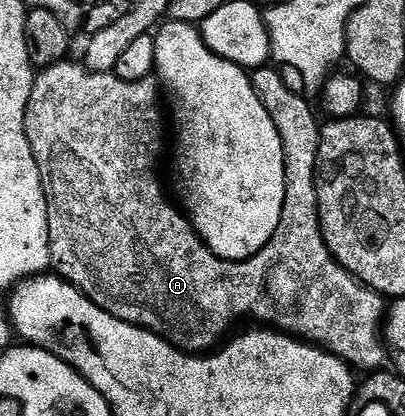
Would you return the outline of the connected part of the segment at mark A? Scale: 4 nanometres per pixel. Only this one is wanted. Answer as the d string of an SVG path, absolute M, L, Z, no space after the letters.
M63 62L53 64L41 69L34 77L32 94L28 98L28 110L24 118L24 130L28 134L28 146L32 146L32 154L40 166L40 178L46 195L46 209L48 210L48 234L50 235L50 262L53 271L62 279L66 280L74 288L78 288L100 310L112 314L129 324L139 324L157 336L163 336L177 348L191 354L206 354L217 349L223 343L226 331L237 322L241 316L254 315L255 321L266 326L273 326L279 332L285 332L305 340L318 347L326 349L334 356L346 361L351 368L361 370L363 373L373 374L385 369L388 364L388 349L384 339L384 321L388 311L387 297L382 296L376 290L361 284L360 281L328 250L328 246L322 237L322 227L318 217L318 199L316 198L316 158L318 157L318 133L320 131L320 120L314 117L310 104L305 100L307 97L301 91L293 92L291 81L282 77L281 71L274 66L263 66L253 69L252 79L254 89L264 102L264 110L272 118L272 122L278 126L278 133L282 135L282 149L286 155L286 197L284 198L284 210L280 218L280 226L276 226L276 234L248 260L222 260L211 250L198 236L198 231L191 224L189 216L182 211L181 207L173 199L166 197L162 189L162 180L158 177L158 163L162 160L162 108L158 105L158 92L160 96L160 84L153 75L146 76L142 80L121 80L119 76L108 72L92 72L85 63L70 64Z

